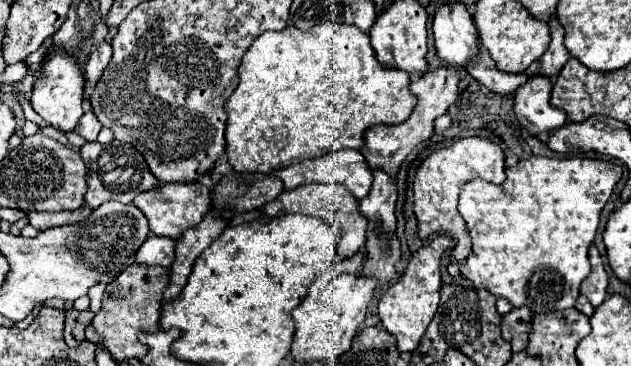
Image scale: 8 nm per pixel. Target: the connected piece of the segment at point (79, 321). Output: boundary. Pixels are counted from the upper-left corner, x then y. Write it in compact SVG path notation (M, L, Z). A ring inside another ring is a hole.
M65 309L65 343L69 347L77 347L85 341L85 327L91 323L95 315L91 311L77 311L77 309Z

